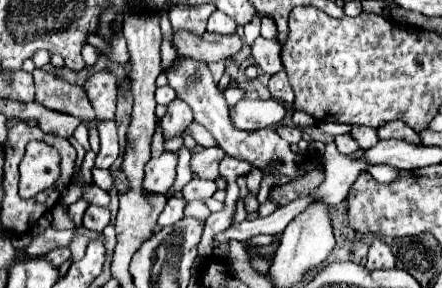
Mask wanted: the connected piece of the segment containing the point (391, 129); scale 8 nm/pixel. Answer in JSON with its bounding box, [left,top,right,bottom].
[377,122,421,146]

